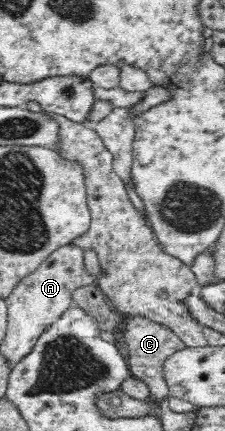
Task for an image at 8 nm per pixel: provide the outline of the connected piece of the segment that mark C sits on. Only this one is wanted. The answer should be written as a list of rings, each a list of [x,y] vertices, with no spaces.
[[[127,316],[123,332],[125,346],[128,347],[128,369],[136,379],[143,381],[149,389],[148,401],[156,406],[171,396],[171,390],[164,379],[163,363],[173,353],[185,347],[185,343],[165,325],[150,321],[144,316]]]

